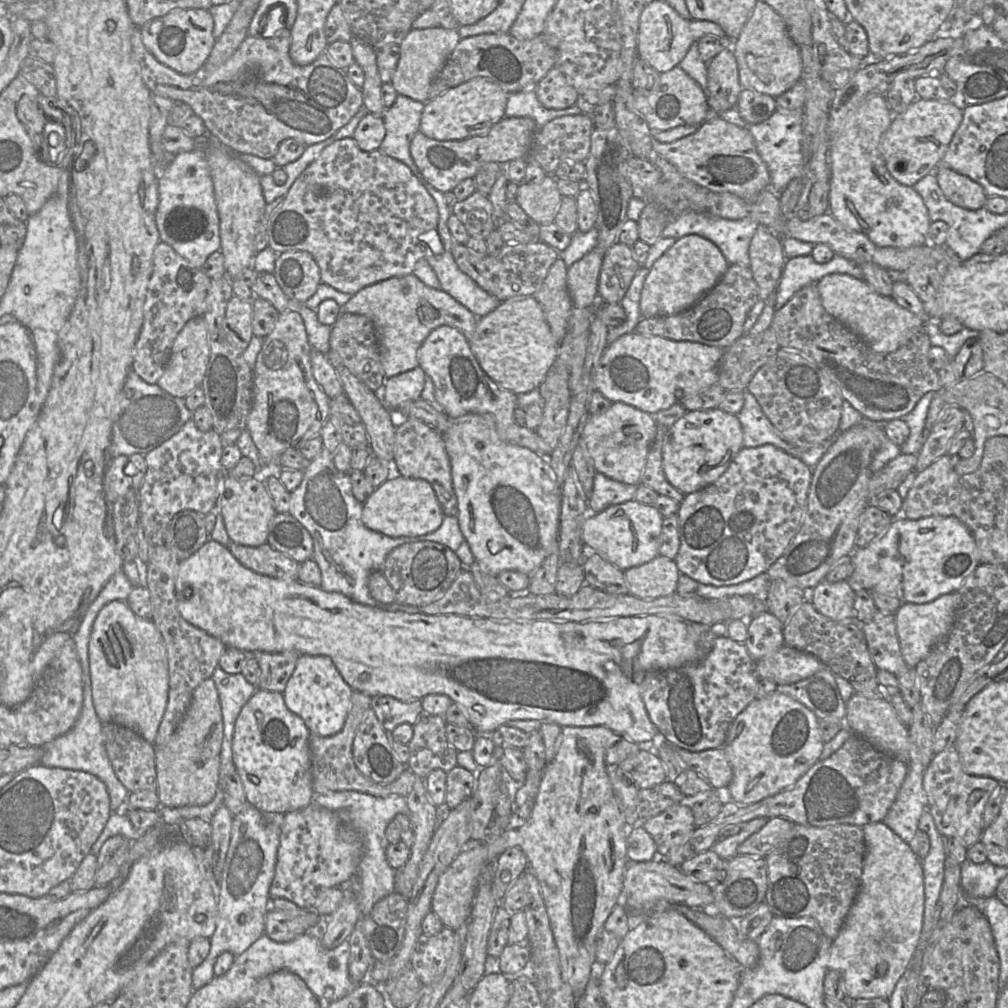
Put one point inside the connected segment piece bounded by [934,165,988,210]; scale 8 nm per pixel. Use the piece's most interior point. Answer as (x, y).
(962, 191)

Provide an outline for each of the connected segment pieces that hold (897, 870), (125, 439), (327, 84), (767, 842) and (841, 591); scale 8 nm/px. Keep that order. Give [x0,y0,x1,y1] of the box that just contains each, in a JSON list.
[[828,821,925,999],[111,370,192,456],[132,26,363,159],[737,818,794,858],[803,580,855,621]]

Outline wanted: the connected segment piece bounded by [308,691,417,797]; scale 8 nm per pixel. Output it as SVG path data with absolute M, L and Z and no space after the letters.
M352 691L351 706L342 729L336 734L327 737L322 737L314 733L309 734L308 747L310 752L314 794L336 791L356 791L376 797L395 795L406 797L410 792L417 776L409 768L406 767L401 775L392 783L382 785L374 783L362 776L353 762L353 739L365 714L371 708L370 702L370 696L359 691Z

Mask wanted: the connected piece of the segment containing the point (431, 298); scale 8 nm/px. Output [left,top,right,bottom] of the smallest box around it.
[340,273,478,378]

